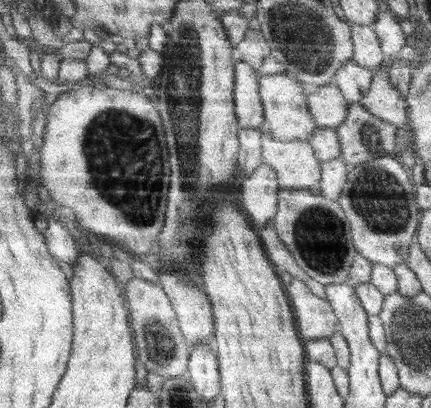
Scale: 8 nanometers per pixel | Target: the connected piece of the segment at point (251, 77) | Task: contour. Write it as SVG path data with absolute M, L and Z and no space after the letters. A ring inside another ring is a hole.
M239 58L235 75L235 104L241 128L264 129L265 107L257 69Z

